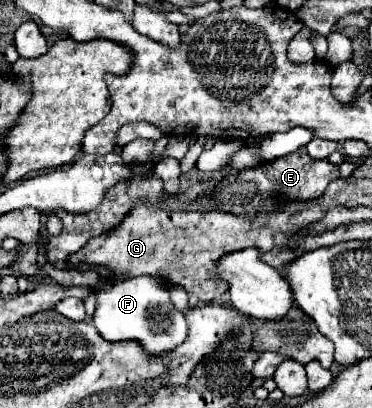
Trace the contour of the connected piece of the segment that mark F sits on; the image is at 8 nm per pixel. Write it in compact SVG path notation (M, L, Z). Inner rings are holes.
M136 277L120 283L106 283L98 293L98 303L94 311L94 327L106 341L138 339L148 353L164 353L174 349L186 337L186 321L182 311L174 309L168 299L168 289L160 283L160 277Z

